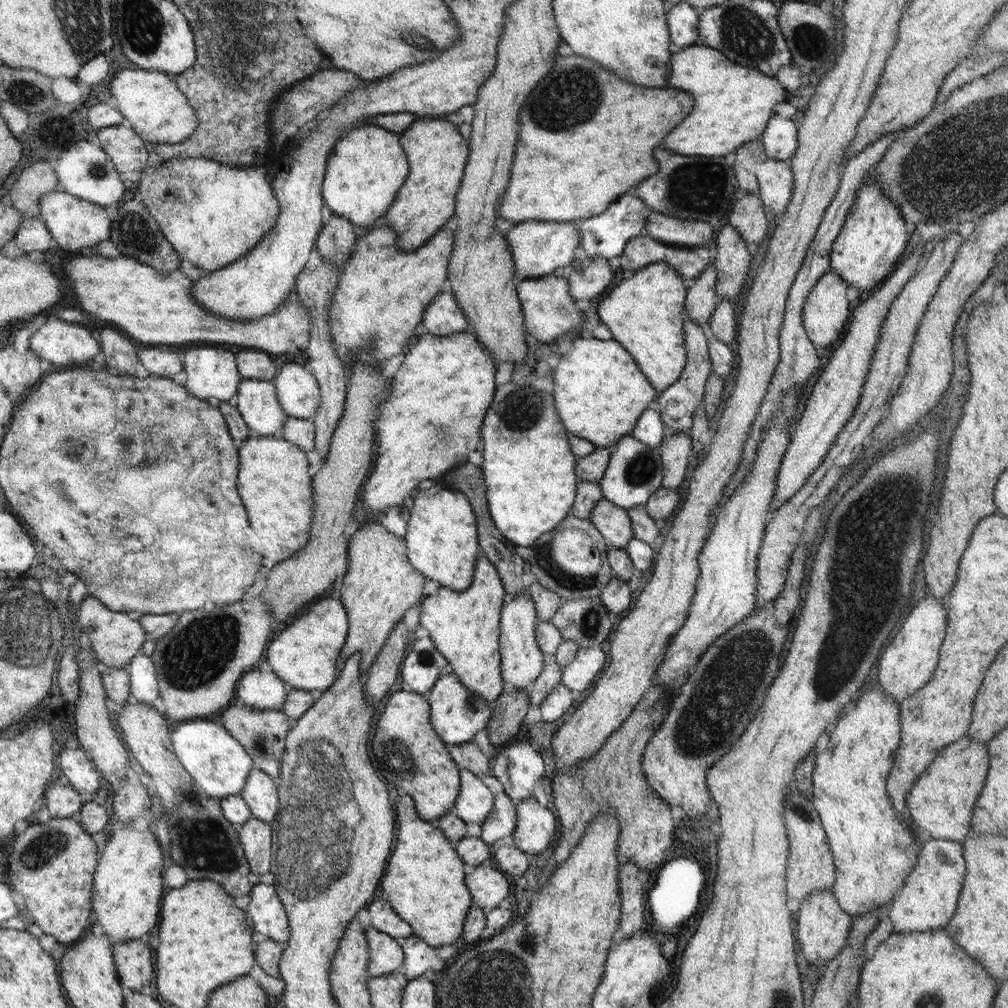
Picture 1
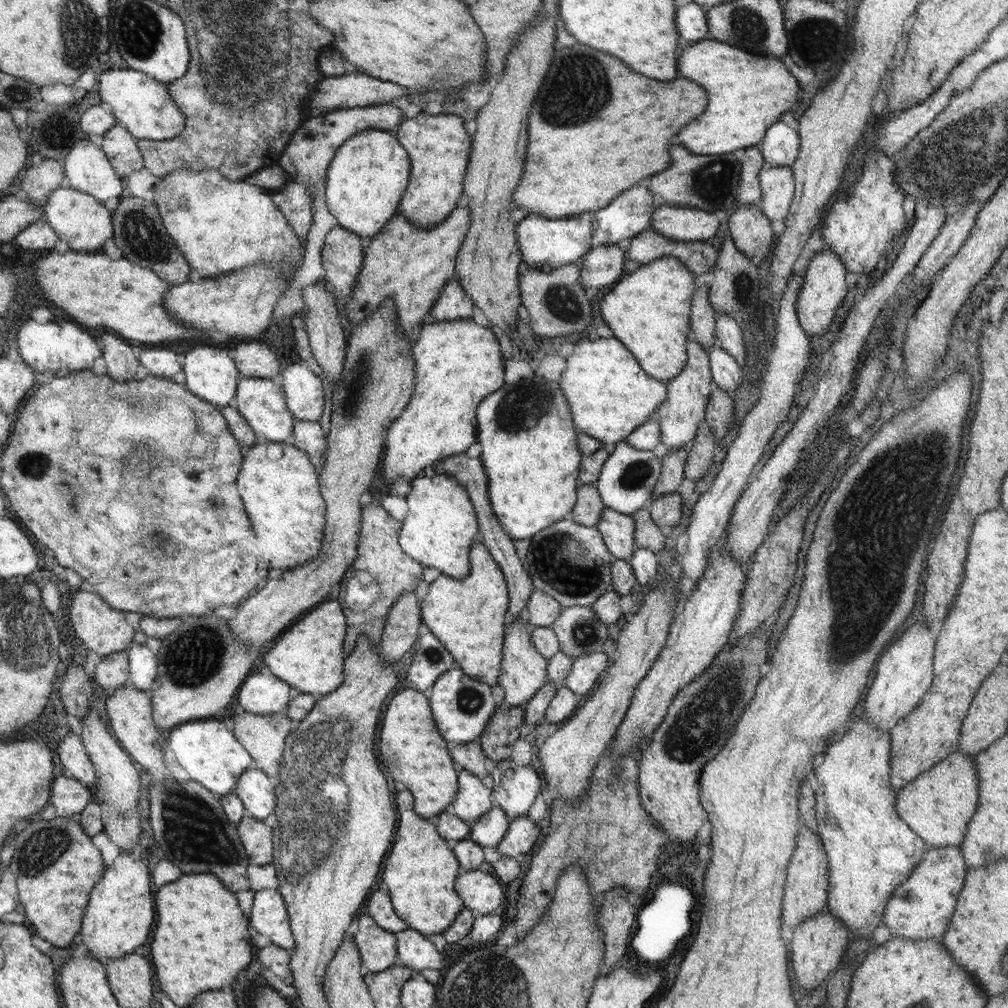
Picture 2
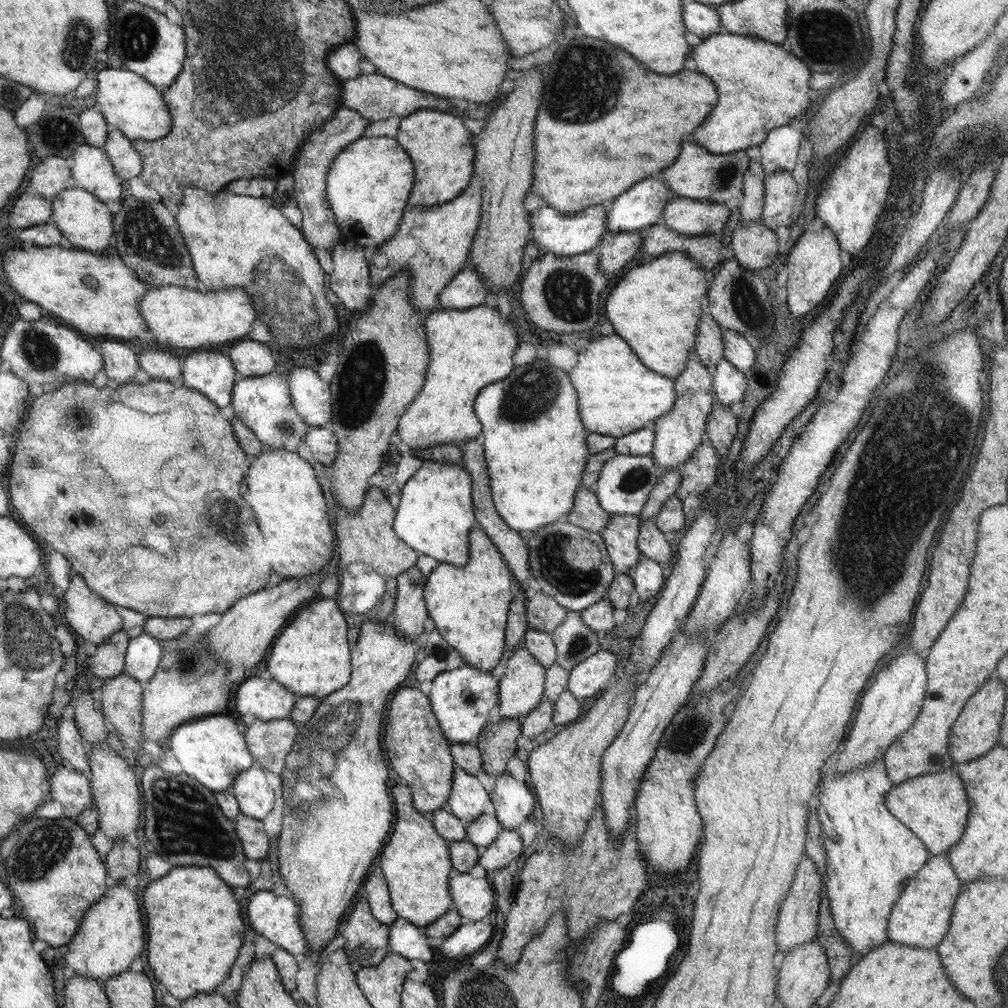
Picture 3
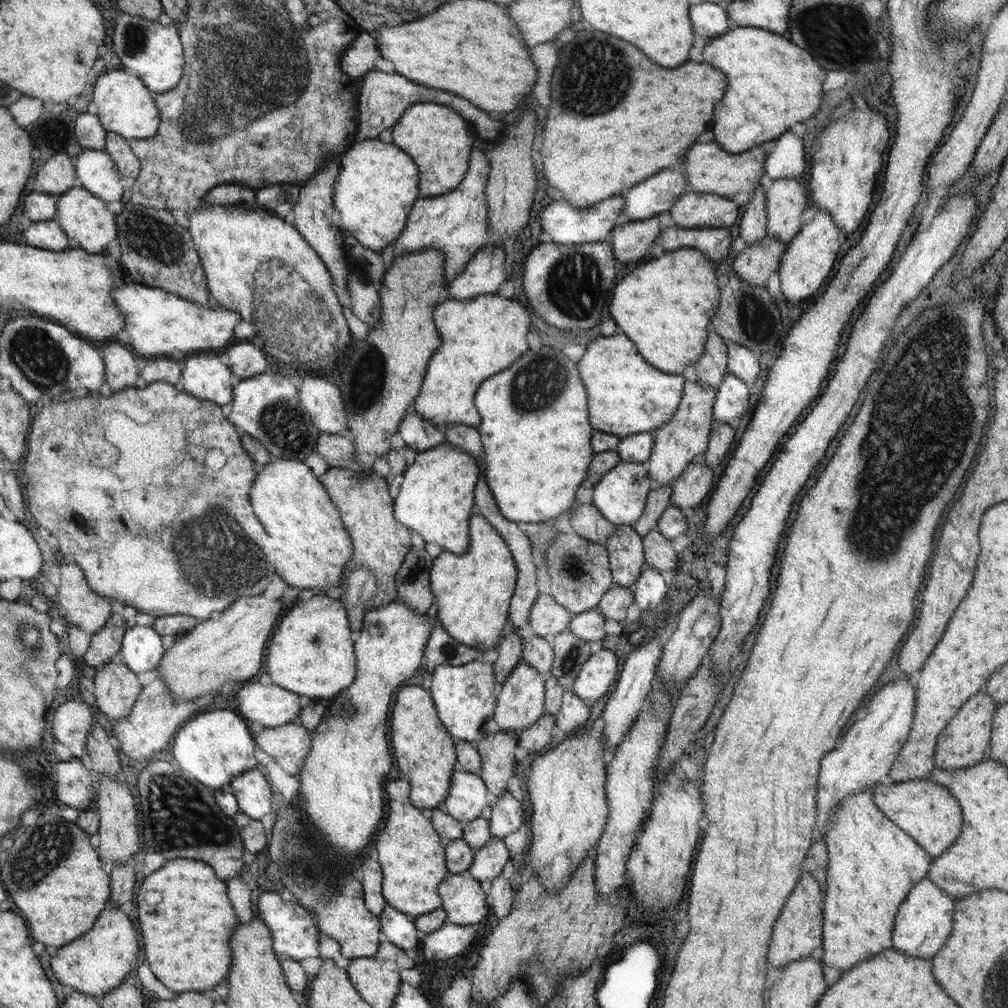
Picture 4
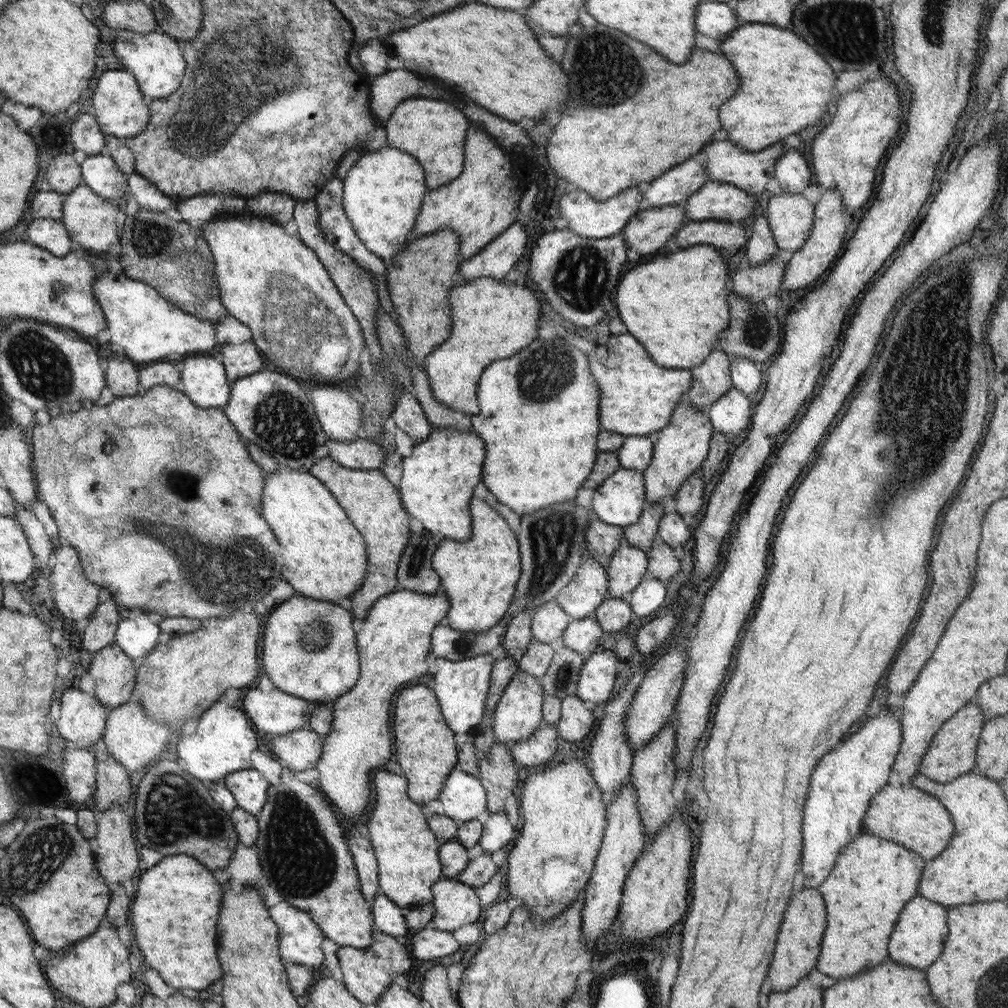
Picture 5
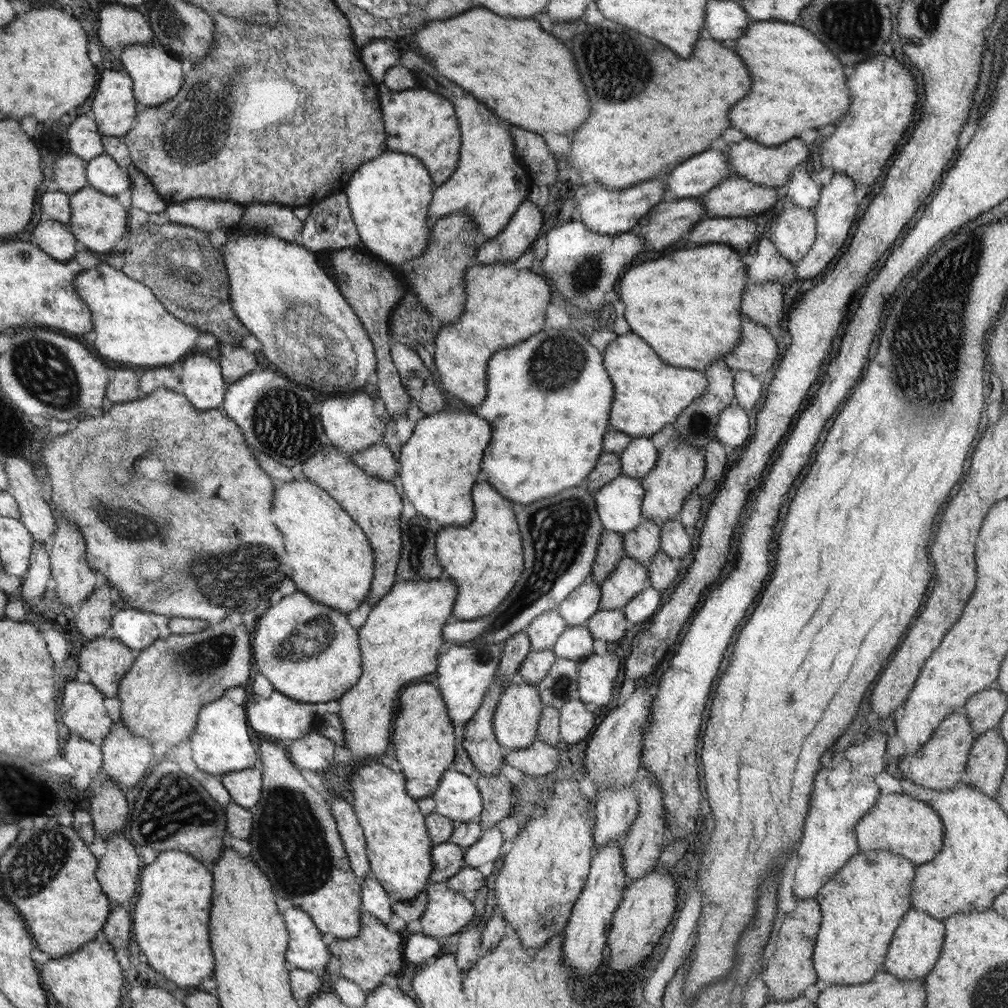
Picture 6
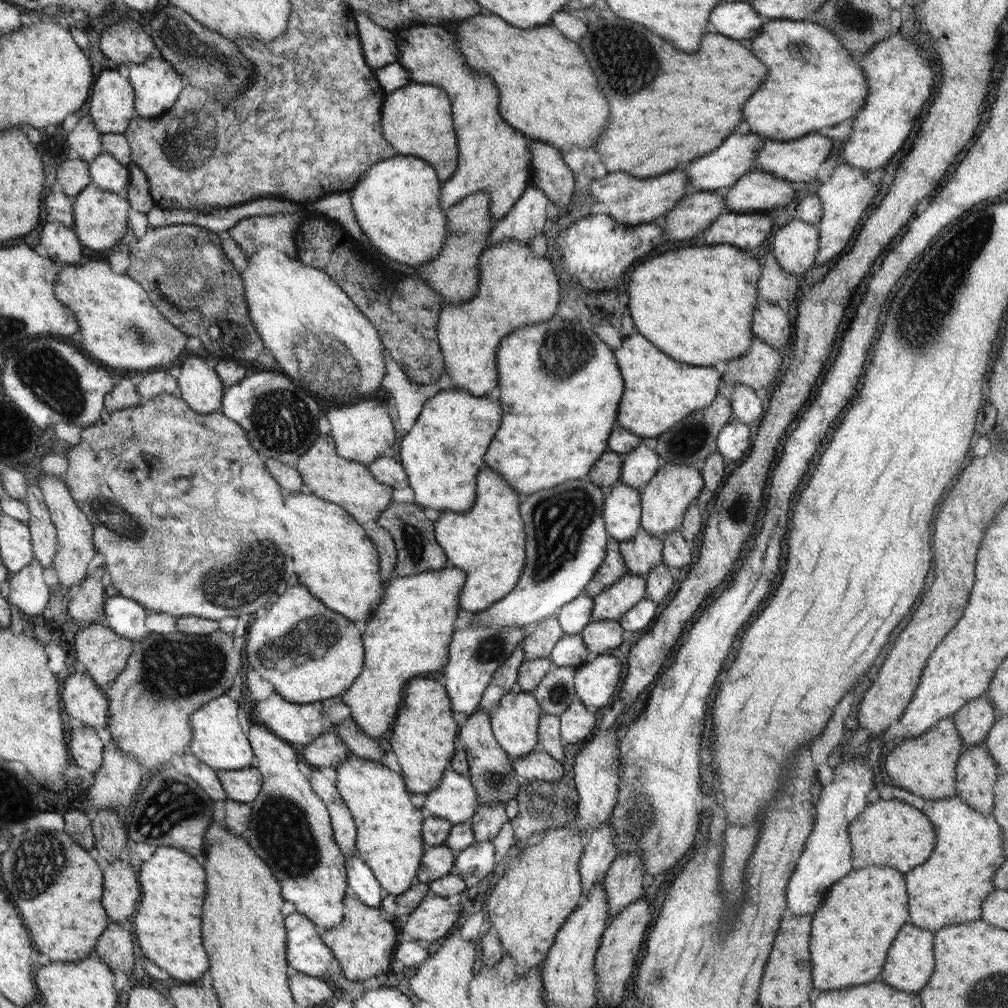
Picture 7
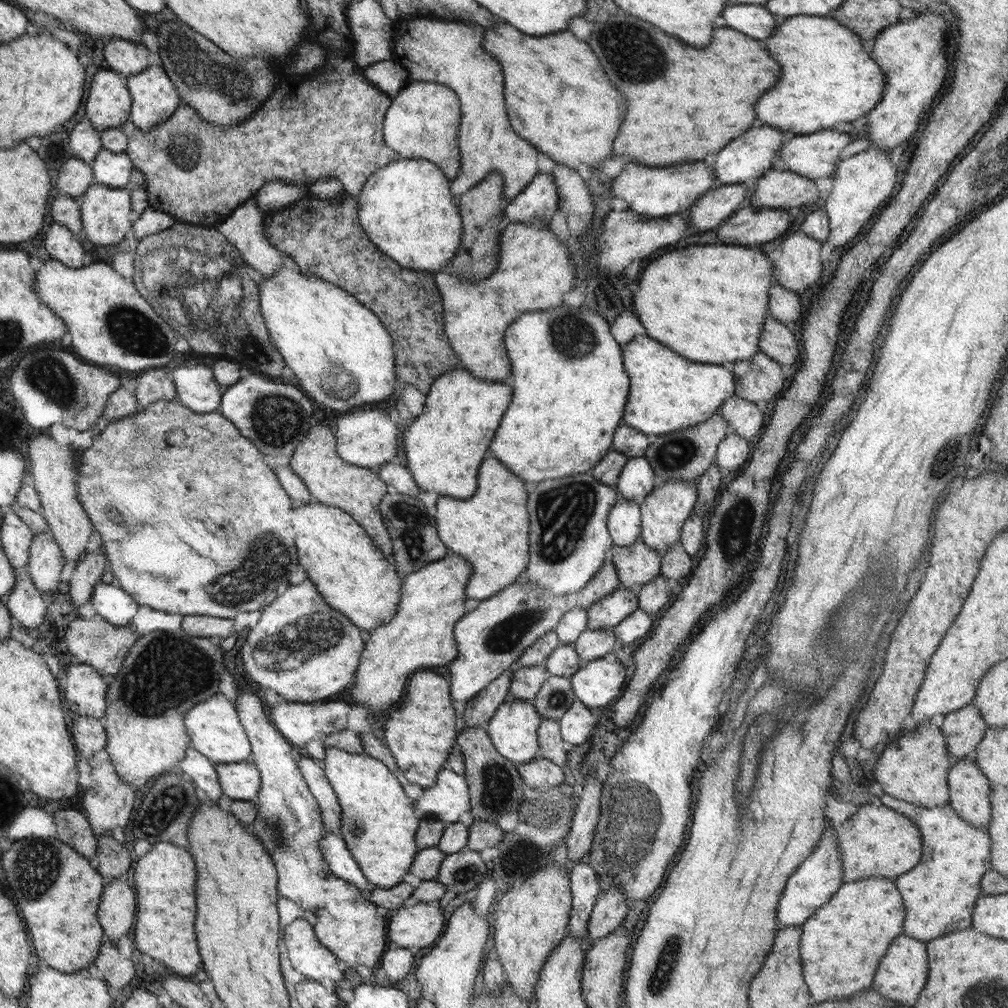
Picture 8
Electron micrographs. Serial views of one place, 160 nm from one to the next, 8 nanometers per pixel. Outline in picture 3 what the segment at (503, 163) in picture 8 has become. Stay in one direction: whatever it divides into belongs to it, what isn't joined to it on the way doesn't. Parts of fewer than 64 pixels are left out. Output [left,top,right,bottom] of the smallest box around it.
[369,176,483,313]

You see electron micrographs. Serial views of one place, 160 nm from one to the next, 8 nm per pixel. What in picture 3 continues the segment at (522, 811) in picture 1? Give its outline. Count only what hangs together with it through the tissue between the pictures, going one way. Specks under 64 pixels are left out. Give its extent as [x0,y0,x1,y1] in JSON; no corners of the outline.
[479,829,523,873]

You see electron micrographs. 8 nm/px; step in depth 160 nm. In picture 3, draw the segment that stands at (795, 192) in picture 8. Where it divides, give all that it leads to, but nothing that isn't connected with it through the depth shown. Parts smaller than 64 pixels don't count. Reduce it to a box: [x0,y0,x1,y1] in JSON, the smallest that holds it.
[661,196,729,235]

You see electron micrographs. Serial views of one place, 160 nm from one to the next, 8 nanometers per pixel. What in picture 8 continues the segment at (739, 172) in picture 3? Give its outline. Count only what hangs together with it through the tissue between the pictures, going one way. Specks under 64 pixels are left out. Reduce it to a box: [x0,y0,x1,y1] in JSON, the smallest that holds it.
[777,129,856,181]

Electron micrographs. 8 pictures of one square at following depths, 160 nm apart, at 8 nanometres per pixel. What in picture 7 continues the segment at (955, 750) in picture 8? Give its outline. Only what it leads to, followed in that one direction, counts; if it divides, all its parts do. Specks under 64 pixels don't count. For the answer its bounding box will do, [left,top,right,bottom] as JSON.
[953,695,997,748]

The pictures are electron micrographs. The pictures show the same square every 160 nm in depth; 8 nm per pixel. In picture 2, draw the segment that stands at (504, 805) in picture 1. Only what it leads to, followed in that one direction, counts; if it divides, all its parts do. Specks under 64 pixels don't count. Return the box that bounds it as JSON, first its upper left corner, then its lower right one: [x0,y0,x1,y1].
[470,806,511,847]

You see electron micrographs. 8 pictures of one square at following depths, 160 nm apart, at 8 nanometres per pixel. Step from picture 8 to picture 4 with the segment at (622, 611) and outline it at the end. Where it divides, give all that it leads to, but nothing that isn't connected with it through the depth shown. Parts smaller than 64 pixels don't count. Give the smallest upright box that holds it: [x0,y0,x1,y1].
[605,524,646,588]

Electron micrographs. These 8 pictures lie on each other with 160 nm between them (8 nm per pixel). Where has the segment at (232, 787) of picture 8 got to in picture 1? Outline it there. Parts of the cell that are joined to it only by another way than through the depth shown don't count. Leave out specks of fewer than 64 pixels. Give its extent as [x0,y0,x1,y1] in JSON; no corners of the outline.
[240,769,281,824]

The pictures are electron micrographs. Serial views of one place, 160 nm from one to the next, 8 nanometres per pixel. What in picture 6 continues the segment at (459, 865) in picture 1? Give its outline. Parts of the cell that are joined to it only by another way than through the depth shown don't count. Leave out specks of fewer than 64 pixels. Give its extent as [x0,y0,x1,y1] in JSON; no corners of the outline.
[348,765,434,923]

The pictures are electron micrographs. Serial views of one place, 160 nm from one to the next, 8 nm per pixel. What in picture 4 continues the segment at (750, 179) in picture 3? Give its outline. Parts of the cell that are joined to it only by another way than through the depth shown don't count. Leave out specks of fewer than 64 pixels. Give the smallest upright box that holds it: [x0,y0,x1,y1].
[739,183,767,244]

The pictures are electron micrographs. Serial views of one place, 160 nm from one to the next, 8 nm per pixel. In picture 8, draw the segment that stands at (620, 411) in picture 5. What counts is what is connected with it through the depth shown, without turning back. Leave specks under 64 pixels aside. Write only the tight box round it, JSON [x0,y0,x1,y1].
[621,335,735,434]

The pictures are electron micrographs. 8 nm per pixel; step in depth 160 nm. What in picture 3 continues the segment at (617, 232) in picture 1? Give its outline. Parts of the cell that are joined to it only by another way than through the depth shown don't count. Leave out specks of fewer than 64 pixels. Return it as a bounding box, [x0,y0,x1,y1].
[607,180,675,232]

